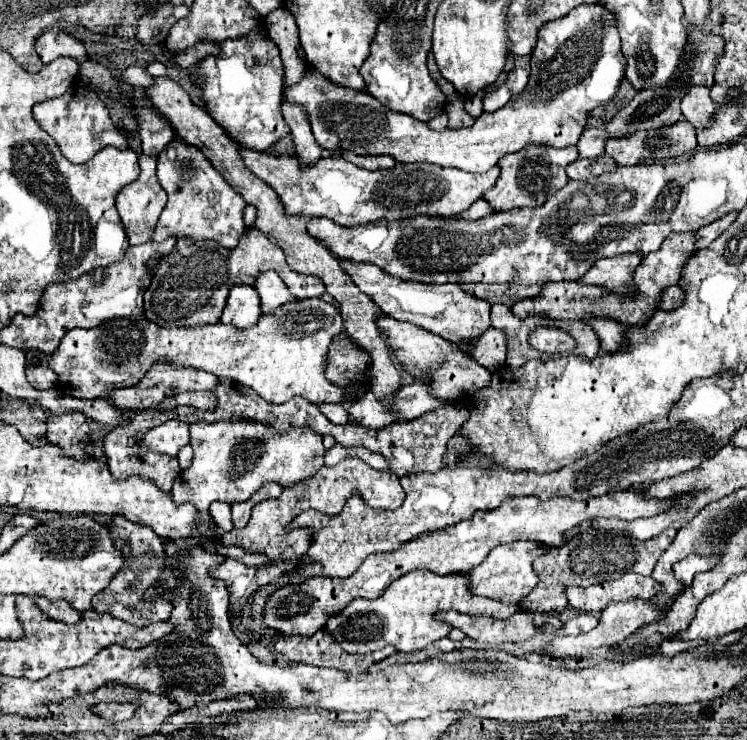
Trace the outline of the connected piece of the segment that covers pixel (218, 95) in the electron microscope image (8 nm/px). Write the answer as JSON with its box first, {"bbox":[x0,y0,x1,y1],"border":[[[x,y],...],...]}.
{"bbox":[198,26,290,150],"border":[[[258,26],[256,32],[238,36],[236,40],[224,42],[224,54],[210,56],[200,62],[198,72],[202,74],[202,100],[210,116],[250,150],[268,150],[290,134],[288,124],[282,118],[282,88],[284,68],[278,46],[270,40],[268,32]]]}

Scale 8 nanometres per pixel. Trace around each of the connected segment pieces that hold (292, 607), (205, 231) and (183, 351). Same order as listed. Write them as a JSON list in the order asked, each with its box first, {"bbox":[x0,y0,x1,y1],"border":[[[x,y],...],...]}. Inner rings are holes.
[{"bbox":[264,490,674,636],"border":[[[624,490],[624,492],[608,492],[598,498],[590,498],[586,502],[576,502],[570,498],[552,498],[550,502],[542,502],[538,498],[508,498],[500,508],[476,512],[470,520],[462,520],[454,526],[426,532],[418,540],[402,546],[398,552],[382,554],[382,556],[368,556],[364,564],[348,578],[326,578],[326,588],[322,588],[322,576],[310,578],[302,584],[288,584],[276,590],[270,600],[266,602],[264,610],[264,624],[282,632],[282,634],[300,634],[310,636],[324,628],[326,620],[332,614],[344,610],[350,600],[378,598],[396,578],[426,568],[434,574],[466,574],[474,566],[478,566],[492,548],[514,542],[514,540],[534,540],[542,542],[550,548],[560,548],[566,544],[566,532],[578,528],[582,522],[590,522],[596,518],[620,518],[620,520],[636,520],[642,516],[656,516],[666,512],[674,500],[656,500],[644,494],[644,490]]]},{"bbox":[152,142,246,250],"border":[[[170,142],[170,146],[158,156],[158,180],[168,194],[168,204],[156,224],[152,236],[154,242],[174,236],[188,238],[192,242],[214,240],[228,250],[238,244],[246,230],[242,220],[246,202],[230,188],[230,184],[226,184],[222,174],[212,168],[198,148],[182,142]],[[168,152],[172,152],[172,156],[168,156]]]},{"bbox":[50,298,344,404],"border":[[[306,298],[306,300],[294,300],[290,304],[284,304],[276,308],[272,314],[262,314],[258,324],[246,330],[240,330],[232,324],[214,324],[214,326],[198,326],[198,328],[162,328],[144,316],[130,318],[130,320],[110,320],[106,324],[100,324],[96,328],[88,330],[72,330],[64,336],[62,344],[50,358],[50,368],[58,376],[58,386],[64,388],[64,392],[70,392],[74,398],[104,398],[114,388],[130,388],[136,386],[142,376],[130,376],[132,370],[146,372],[156,362],[164,360],[170,366],[178,368],[196,368],[210,372],[220,378],[230,378],[238,384],[244,384],[252,388],[258,396],[262,396],[270,404],[284,404],[294,396],[302,396],[314,404],[320,402],[342,402],[344,400],[344,388],[334,386],[326,380],[324,368],[326,368],[326,352],[336,334],[342,332],[342,318],[334,304],[328,304],[320,298]]]}]

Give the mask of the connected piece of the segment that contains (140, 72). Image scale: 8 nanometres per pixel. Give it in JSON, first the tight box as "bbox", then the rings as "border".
{"bbox":[122,66,154,88],"border":[[[140,66],[126,68],[124,74],[122,74],[122,80],[128,82],[128,84],[132,84],[132,86],[140,86],[140,88],[146,88],[146,86],[152,86],[154,84],[154,80],[148,74],[148,70],[146,68],[140,68]]]}

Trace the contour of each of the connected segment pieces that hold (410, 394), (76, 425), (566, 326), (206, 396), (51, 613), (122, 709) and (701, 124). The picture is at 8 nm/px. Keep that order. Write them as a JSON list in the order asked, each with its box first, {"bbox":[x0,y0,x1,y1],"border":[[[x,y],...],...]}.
[{"bbox":[348,382,444,430],"border":[[[414,382],[412,386],[400,388],[388,402],[380,402],[368,390],[362,398],[348,406],[348,414],[352,422],[370,430],[380,430],[396,420],[414,420],[442,404],[444,402],[430,396],[424,382]]]},{"bbox":[48,412,92,460],"border":[[[48,412],[48,442],[60,446],[62,456],[70,456],[74,460],[88,460],[90,454],[86,452],[86,446],[92,442],[92,432],[86,422],[86,416],[80,412],[76,414],[62,414],[54,416]]]},{"bbox":[556,320,600,358],"border":[[[556,320],[556,328],[566,330],[576,340],[574,354],[582,354],[586,358],[596,358],[600,350],[600,340],[596,332],[584,324],[582,320]]]},{"bbox":[174,392,218,410],"border":[[[184,392],[182,396],[176,396],[174,402],[178,406],[194,406],[194,408],[200,408],[200,410],[218,408],[216,396],[212,392]]]},{"bbox":[36,598,82,624],"border":[[[36,598],[40,610],[50,618],[50,620],[56,620],[56,622],[64,622],[64,624],[76,624],[82,614],[80,612],[74,612],[72,608],[68,608],[68,604],[62,604],[60,600],[56,602],[50,602],[46,598]]]},{"bbox":[90,702,138,722],"border":[[[100,702],[100,704],[94,704],[90,710],[98,716],[106,718],[108,722],[122,722],[122,720],[132,718],[136,714],[138,706],[132,702],[126,702],[126,704],[122,704],[122,702]]]},{"bbox":[682,86,718,128],"border":[[[694,86],[682,98],[682,114],[694,128],[708,128],[714,120],[718,104],[710,100],[710,88]]]}]

